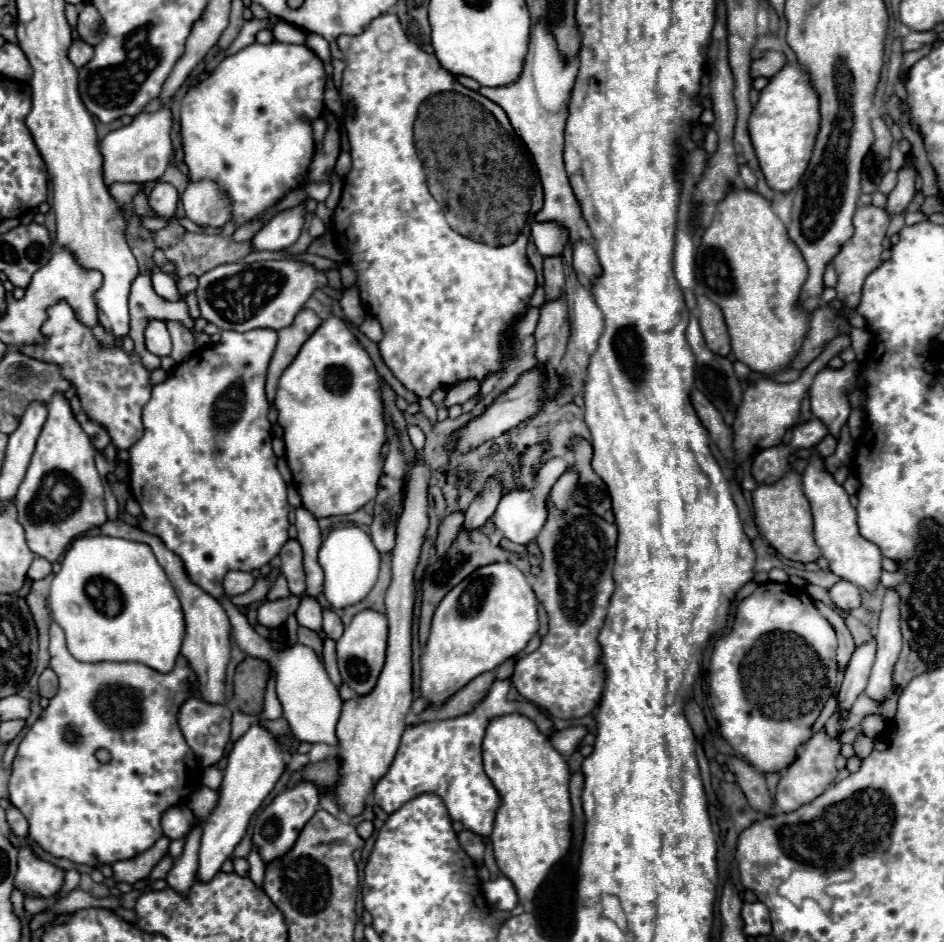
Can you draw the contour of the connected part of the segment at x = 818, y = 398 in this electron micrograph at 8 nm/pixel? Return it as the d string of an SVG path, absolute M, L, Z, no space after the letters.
M846 364L840 370L824 368L816 374L810 386L812 414L824 422L828 432L838 438L840 428L850 416L850 404L846 400L846 390L854 386L858 376L858 364Z

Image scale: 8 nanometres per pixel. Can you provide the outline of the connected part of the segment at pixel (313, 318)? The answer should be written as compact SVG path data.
M304 308L304 310L300 310L296 314L294 322L288 328L278 330L278 346L276 346L274 356L270 360L268 378L266 378L266 396L268 396L268 402L272 402L274 396L276 396L278 378L292 364L292 360L296 358L296 354L302 348L302 344L316 332L316 328L320 324L322 324L320 316L314 310Z

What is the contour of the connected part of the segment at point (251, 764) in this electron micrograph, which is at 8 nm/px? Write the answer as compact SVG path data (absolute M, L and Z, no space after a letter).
M252 724L248 732L234 742L234 748L228 756L228 766L224 772L224 780L220 786L220 800L210 818L204 822L202 844L200 844L200 864L198 864L198 880L208 882L212 880L226 858L232 856L236 844L244 838L248 822L252 814L260 808L264 798L270 794L278 778L284 774L286 762L280 744L276 742L274 734L264 728L262 724Z

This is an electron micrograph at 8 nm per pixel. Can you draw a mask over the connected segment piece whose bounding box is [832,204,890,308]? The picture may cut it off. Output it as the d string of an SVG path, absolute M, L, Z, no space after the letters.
M858 206L856 208L856 214L854 214L854 234L852 238L842 246L842 250L834 256L832 264L834 264L834 270L838 274L838 284L836 284L836 292L838 292L838 298L848 304L850 308L856 308L858 302L860 302L860 290L862 290L862 284L866 280L866 276L882 262L882 240L886 236L886 230L890 226L890 214L884 210L884 208L878 208L878 206Z

